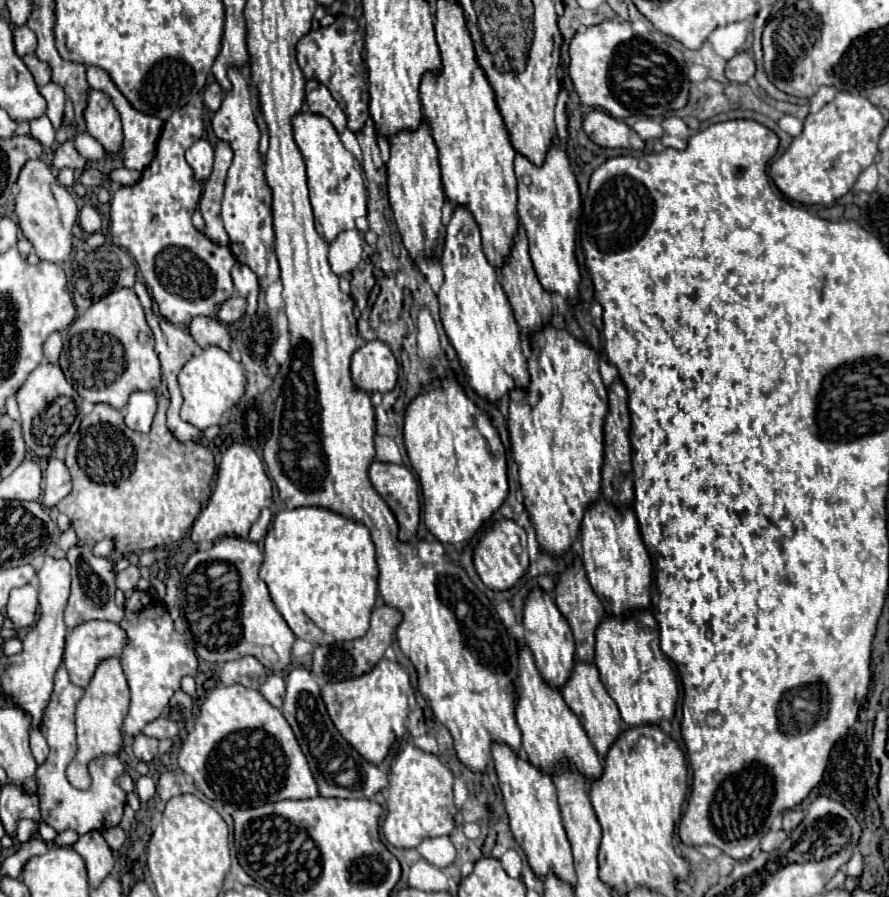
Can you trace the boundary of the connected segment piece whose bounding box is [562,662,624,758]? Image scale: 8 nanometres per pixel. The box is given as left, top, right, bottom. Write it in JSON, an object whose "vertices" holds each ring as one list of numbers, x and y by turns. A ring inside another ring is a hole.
{"vertices":[[576,662,574,672,562,690,562,696,564,696,564,702,568,704,568,708,578,716,580,724,584,726,584,730,586,730,592,746,600,754,600,758,604,758,606,752,610,750,610,746,622,734,624,726,622,726,622,718,618,714,618,708,614,706,614,700,606,694,606,688,602,686,602,682,598,678,596,666,586,664,586,662]]}

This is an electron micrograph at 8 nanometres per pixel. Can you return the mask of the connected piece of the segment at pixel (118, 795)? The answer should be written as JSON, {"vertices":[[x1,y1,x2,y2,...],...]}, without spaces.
{"vertices":[[58,668,54,678,54,692,40,726,40,732,50,746,50,754,48,754,48,760,36,770,36,778,42,790,40,814,44,822,48,822,56,832,76,830,78,834,86,834,92,830,108,830,112,826,118,826,124,812,124,804,126,804,126,792,116,784,116,778,120,778,126,772,126,768,116,756,106,756,106,758,90,762,92,788,86,792,76,790,66,778,66,766,72,762,76,754,74,708,76,708,76,702,82,698,82,694,84,690,70,682,66,668]]}

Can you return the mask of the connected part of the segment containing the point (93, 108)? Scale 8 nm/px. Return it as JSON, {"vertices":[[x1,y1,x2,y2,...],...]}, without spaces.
{"vertices":[[98,90,90,92,90,98,84,110,84,120,86,120,86,132,102,144,108,156,118,154,122,150,124,136,122,136,120,118,110,98,106,98,106,94]]}

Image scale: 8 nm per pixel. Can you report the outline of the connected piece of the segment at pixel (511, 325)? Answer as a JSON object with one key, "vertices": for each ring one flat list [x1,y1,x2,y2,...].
{"vertices":[[464,206,454,210,452,220,446,226,440,264,444,270,444,284,438,292,438,300,446,336,456,350,468,386,478,396,498,404,514,388,526,388,530,376,520,344,520,328,500,286,498,272,488,264,482,252,480,230]]}

